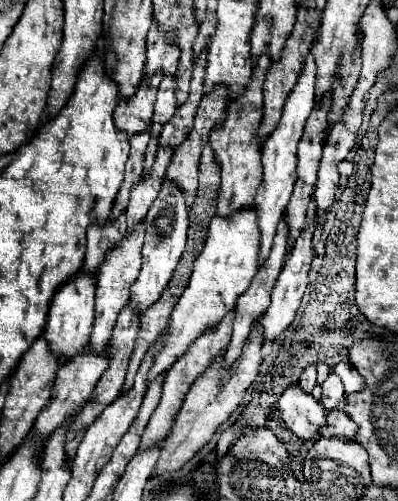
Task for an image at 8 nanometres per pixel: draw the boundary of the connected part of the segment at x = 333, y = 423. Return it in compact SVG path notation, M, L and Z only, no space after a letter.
M337 409L327 413L327 425L321 427L321 433L325 437L339 437L347 441L355 441L357 431L359 431L357 423L345 411L337 411Z

